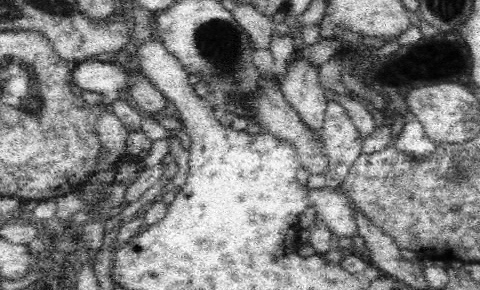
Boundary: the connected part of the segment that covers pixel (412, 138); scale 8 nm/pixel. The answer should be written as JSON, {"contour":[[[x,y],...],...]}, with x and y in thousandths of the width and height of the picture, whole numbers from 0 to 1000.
{"contour":[[[869,414],[850,417],[829,459],[825,507],[867,555],[881,552],[910,503],[881,448],[881,431]]]}

